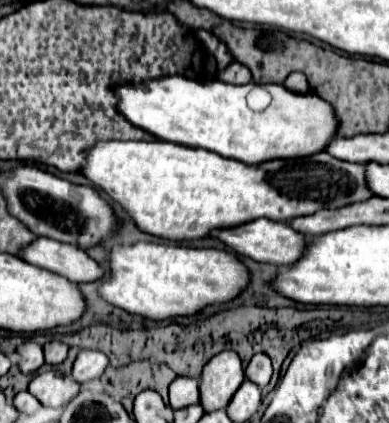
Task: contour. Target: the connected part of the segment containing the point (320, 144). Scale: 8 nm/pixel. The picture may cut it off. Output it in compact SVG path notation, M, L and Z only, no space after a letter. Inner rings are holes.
M166 75L166 79L150 79L142 83L120 83L114 87L116 93L116 109L124 115L134 127L144 129L146 133L182 143L188 147L206 147L208 151L218 151L218 155L226 155L230 159L242 159L244 163L262 163L266 159L294 159L308 157L326 147L330 137L336 135L336 117L332 107L322 101L314 93L292 93L284 85L268 85L268 93L272 95L270 105L264 111L252 111L246 105L246 95L254 87L254 83L246 85L230 85L220 79L186 79L184 75Z

